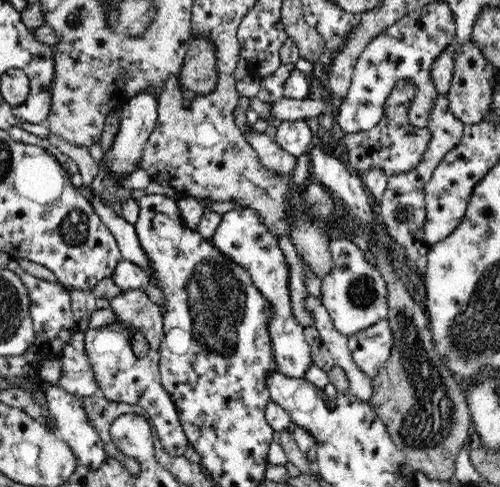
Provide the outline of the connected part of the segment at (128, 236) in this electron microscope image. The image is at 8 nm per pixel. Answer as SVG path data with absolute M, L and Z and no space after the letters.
M82 184L79 189L88 198L97 216L104 222L109 232L116 238L122 259L142 268L147 273L148 284L159 287L157 271L153 267L153 261L148 252L145 251L137 237L135 225L125 220L117 207L109 205L99 193L95 193L95 189L91 185Z

